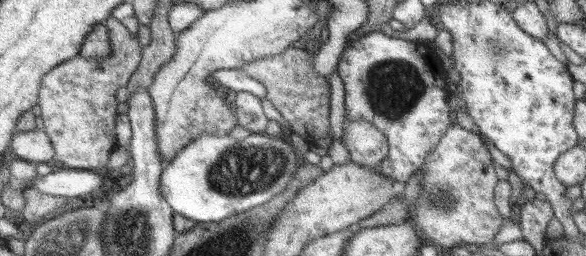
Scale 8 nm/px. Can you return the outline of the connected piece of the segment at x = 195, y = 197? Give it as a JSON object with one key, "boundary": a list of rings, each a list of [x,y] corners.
{"boundary":[[[201,135],[195,141],[191,141],[185,149],[177,153],[175,159],[165,163],[159,175],[161,183],[161,195],[173,207],[175,213],[193,219],[193,221],[221,221],[227,215],[233,213],[245,213],[251,207],[259,207],[263,203],[269,203],[275,195],[285,191],[289,183],[293,181],[293,175],[297,175],[297,161],[293,147],[289,139],[283,137],[267,137],[267,135],[247,135],[241,141],[233,141],[229,135],[213,137],[213,135]]]}

